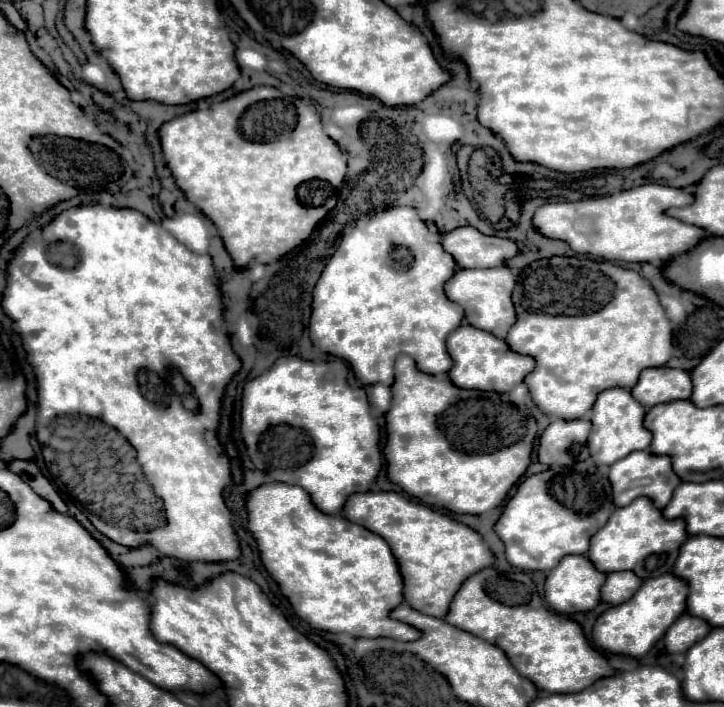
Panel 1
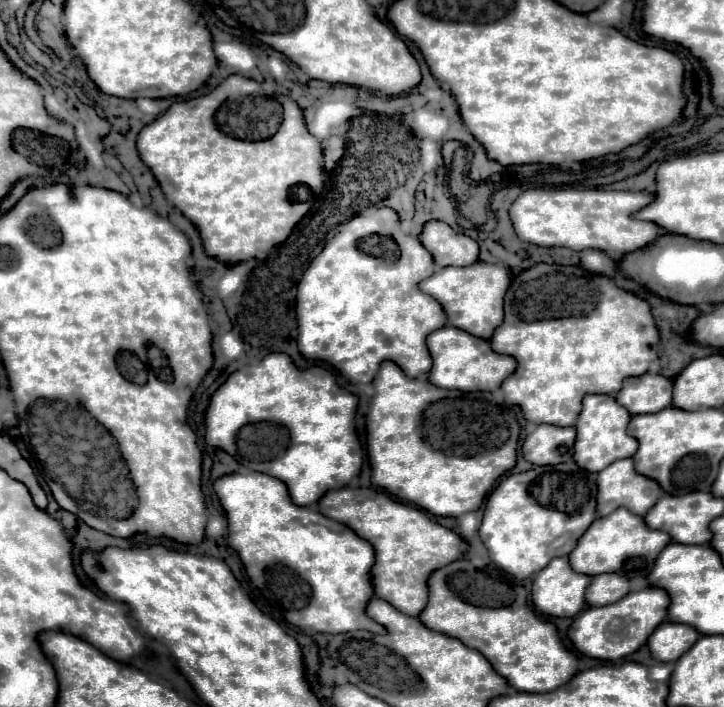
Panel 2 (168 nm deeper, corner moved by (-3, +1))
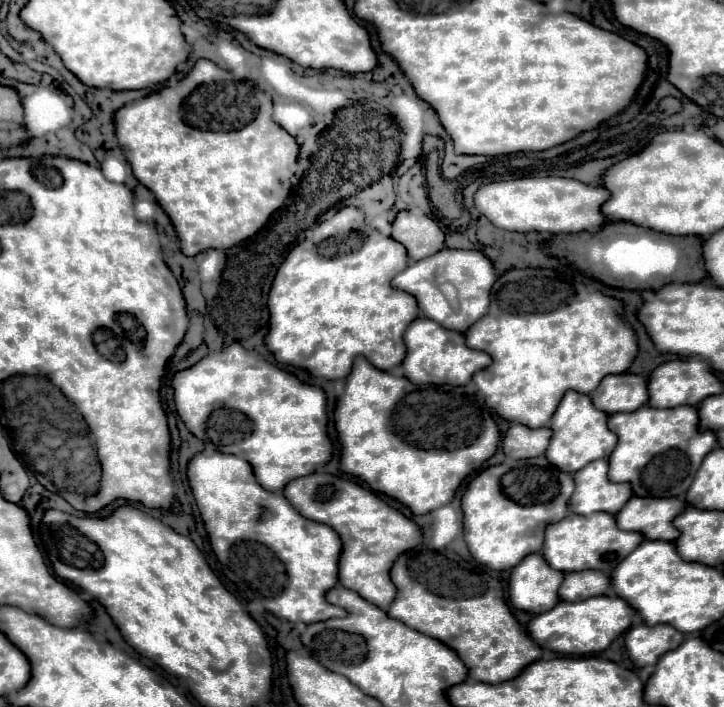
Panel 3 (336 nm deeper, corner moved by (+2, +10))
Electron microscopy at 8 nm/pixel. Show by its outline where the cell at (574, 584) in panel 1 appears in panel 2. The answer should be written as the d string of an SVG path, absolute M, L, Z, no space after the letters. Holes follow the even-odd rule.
M558 557L546 565L546 569L538 571L532 581L532 603L534 609L548 617L574 617L584 607L584 591L588 587L590 577L582 573L574 573L566 561L566 557Z

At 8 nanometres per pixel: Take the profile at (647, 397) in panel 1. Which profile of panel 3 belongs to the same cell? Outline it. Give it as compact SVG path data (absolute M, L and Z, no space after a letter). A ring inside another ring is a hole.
M611 374L605 376L599 388L593 390L589 396L593 404L607 414L635 412L649 400L647 380L637 374Z

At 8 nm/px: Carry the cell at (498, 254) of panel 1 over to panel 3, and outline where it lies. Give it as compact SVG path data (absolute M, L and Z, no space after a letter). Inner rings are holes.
M421 210L399 212L393 222L391 236L407 248L411 262L433 256L445 248L445 232Z

